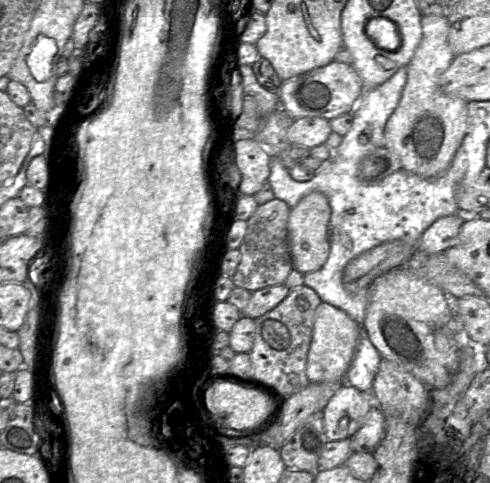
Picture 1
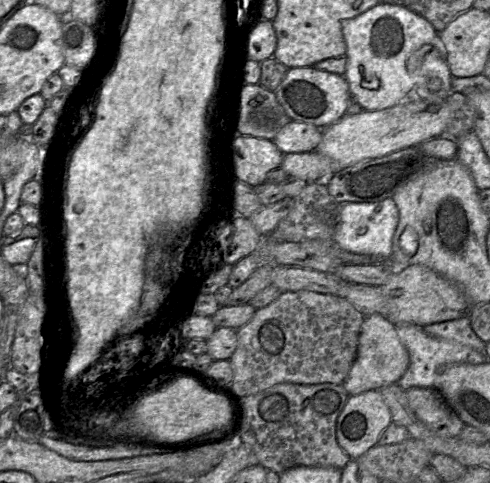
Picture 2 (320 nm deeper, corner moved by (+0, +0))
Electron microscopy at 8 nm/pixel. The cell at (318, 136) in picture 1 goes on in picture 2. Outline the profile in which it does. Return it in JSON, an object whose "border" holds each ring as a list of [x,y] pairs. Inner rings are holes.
{"border":[[[292,120],[274,138],[276,146],[284,153],[316,151],[323,136],[323,130],[312,124]]]}

